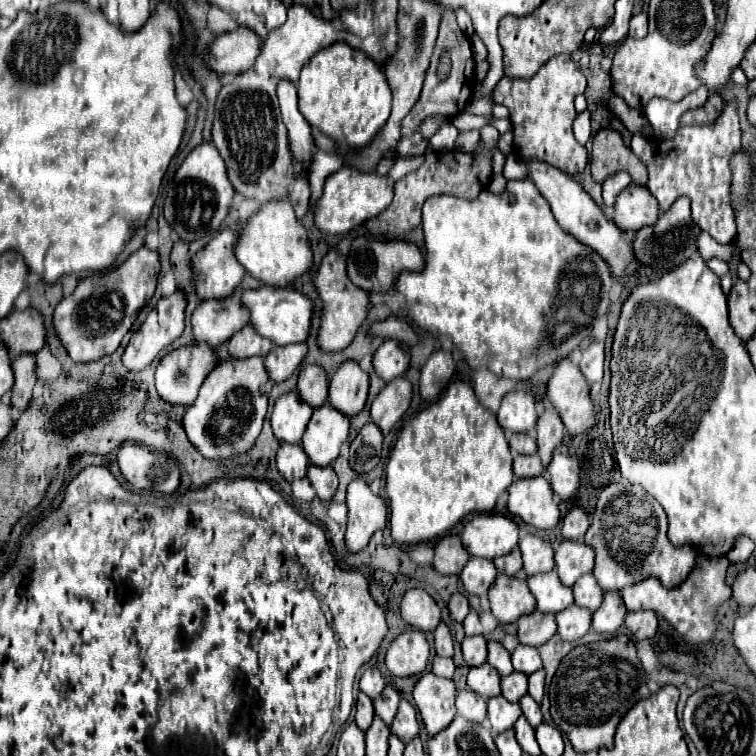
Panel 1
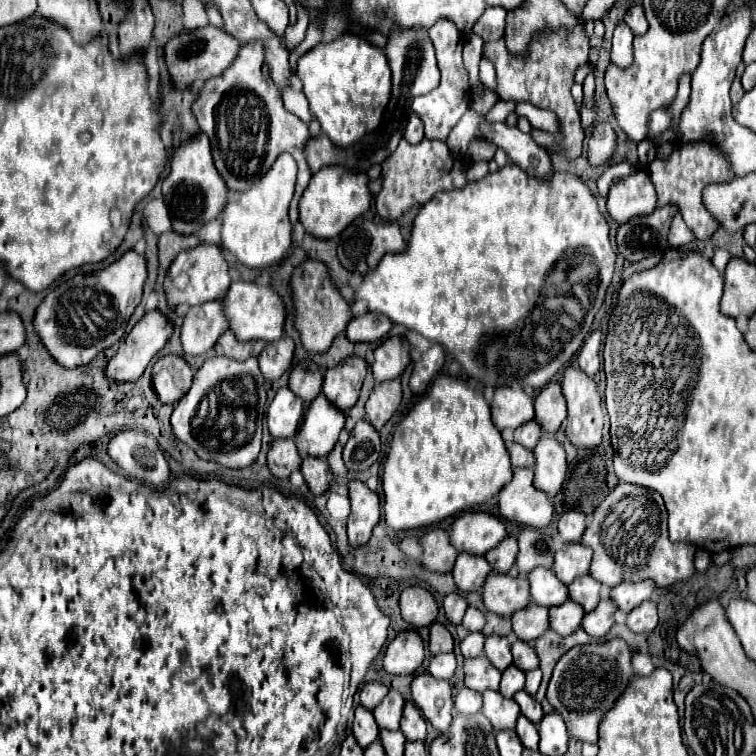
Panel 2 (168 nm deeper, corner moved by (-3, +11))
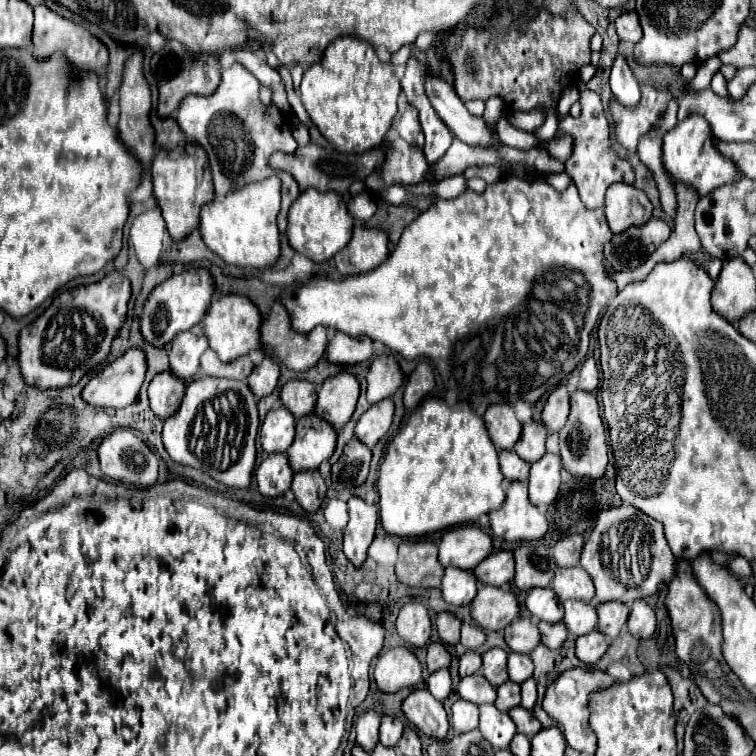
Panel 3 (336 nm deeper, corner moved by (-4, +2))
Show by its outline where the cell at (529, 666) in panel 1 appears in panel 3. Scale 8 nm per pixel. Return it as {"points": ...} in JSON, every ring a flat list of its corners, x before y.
{"points":[[512,652,508,656,508,674,510,674,512,682,522,684,524,680,532,678,532,672,534,672,534,666,532,666,532,660,528,658,528,654,514,654]]}

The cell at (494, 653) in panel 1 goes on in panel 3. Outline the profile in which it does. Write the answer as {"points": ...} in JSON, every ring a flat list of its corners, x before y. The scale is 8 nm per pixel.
{"points":[[492,648,482,654,482,670,480,670,492,686,500,686,508,680,506,672,506,652,502,648]]}

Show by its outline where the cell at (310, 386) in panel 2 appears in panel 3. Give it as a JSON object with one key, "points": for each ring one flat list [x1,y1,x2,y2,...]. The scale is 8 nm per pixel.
{"points":[[288,380,280,390,280,400,294,414,294,418,302,418,314,410,316,388,308,380]]}

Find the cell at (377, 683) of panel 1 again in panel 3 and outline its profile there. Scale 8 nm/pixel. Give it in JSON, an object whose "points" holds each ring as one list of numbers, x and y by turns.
{"points":[[368,710,368,712,360,714,358,720,356,720,356,732,358,732,356,742,368,752,372,752,374,746,378,744,380,720,382,720,382,714,374,712,374,710]]}

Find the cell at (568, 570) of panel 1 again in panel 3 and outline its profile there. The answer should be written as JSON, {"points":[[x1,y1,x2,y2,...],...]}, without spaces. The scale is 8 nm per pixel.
{"points":[[582,566,556,568,554,580,552,580,550,586,552,586,552,590,558,594,558,600,560,600,560,602,564,602,564,600,568,600,568,598,590,602,590,600,594,598,592,576,590,576]]}

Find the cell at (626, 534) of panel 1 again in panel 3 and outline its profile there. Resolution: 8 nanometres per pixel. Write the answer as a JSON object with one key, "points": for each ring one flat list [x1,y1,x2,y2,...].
{"points":[[628,504,612,506,598,514,596,526,584,542,580,564,594,580,594,598,598,602,618,600,632,604,656,594,658,586,662,582,668,584,676,574,676,556,664,538,664,526]]}

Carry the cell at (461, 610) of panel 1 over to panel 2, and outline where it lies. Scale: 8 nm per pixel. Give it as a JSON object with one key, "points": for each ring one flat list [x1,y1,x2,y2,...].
{"points":[[449,593,449,595,443,599,445,617,447,617,449,623,453,623,453,625,459,625,459,623,461,623,465,609,467,609,467,601,465,601,459,593]]}

